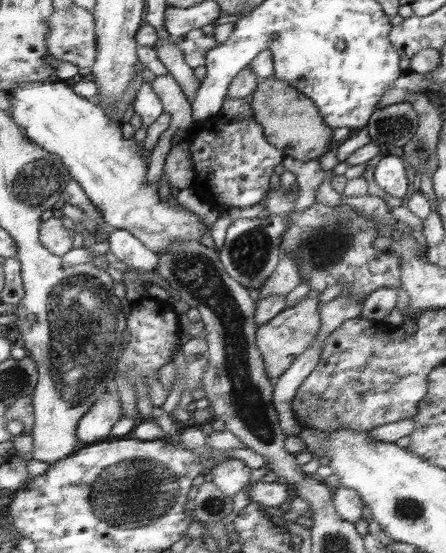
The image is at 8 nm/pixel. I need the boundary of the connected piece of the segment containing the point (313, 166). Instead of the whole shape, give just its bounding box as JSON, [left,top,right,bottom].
[283,156,327,213]

